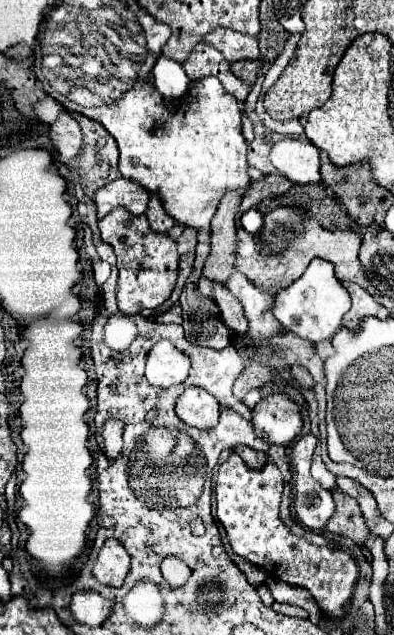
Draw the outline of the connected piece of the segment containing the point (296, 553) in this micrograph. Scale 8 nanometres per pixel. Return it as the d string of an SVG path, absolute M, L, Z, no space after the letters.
M233 452L229 460L221 464L215 486L217 518L227 532L231 550L251 564L265 568L267 574L271 568L273 576L283 582L307 588L323 612L341 618L345 614L343 608L351 600L355 582L359 578L357 562L347 550L313 546L307 540L293 536L279 518L281 492L283 476L273 462L265 462L259 470L247 466L247 462L237 452Z

